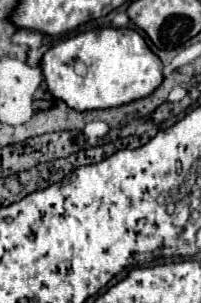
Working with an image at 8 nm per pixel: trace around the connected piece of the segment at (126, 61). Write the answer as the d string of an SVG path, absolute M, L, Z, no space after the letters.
M100 28L66 38L58 46L50 48L42 58L42 72L52 96L64 100L70 108L84 112L94 108L116 108L140 98L150 96L164 80L160 58L148 48L146 40L130 28Z

